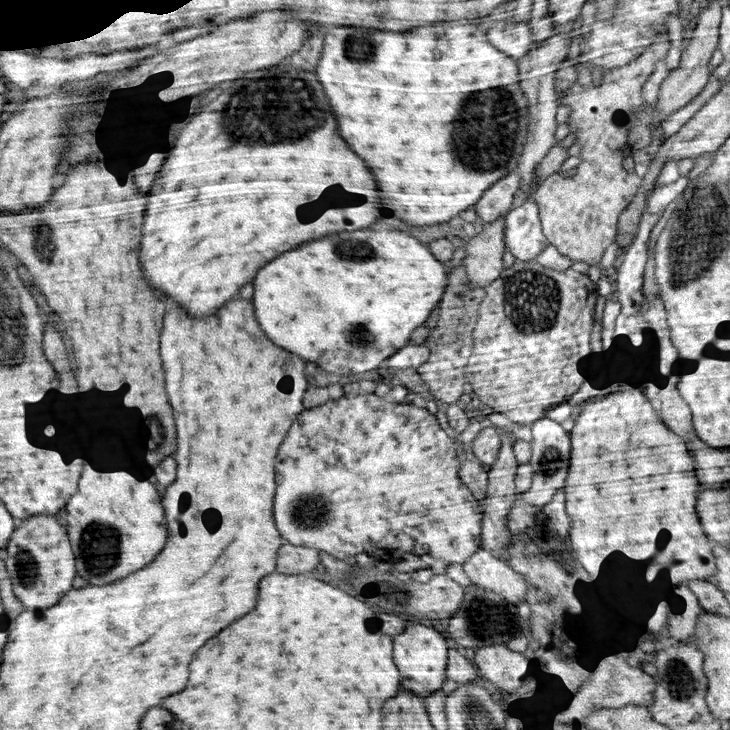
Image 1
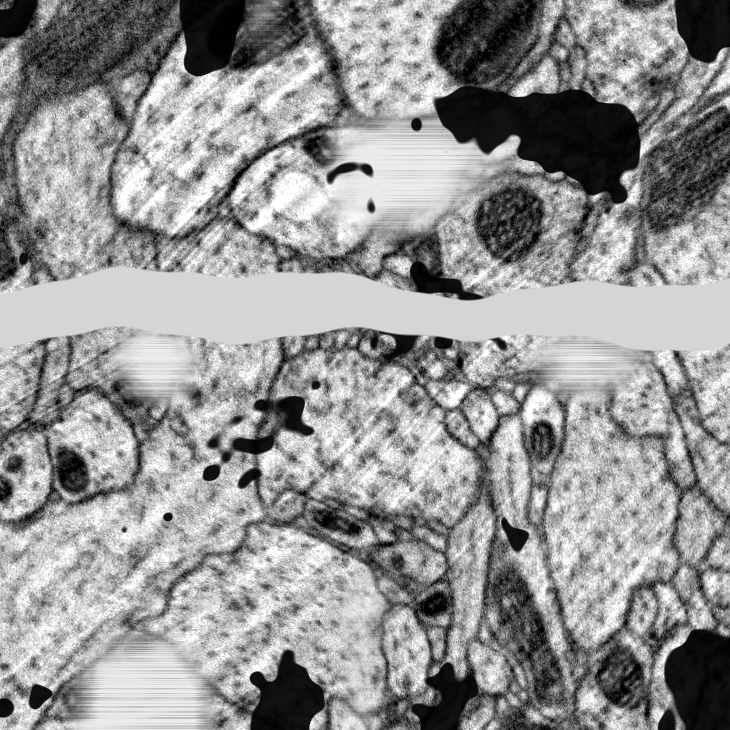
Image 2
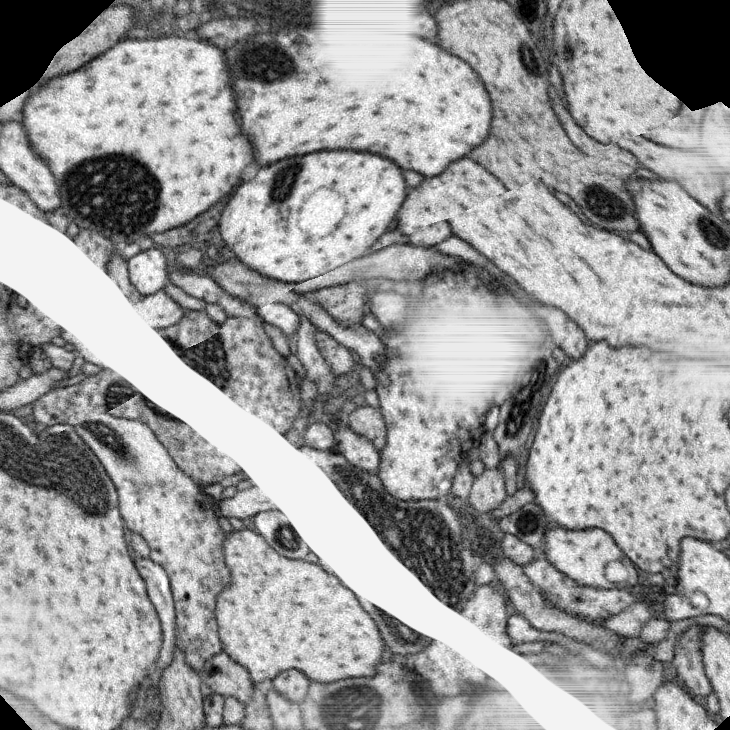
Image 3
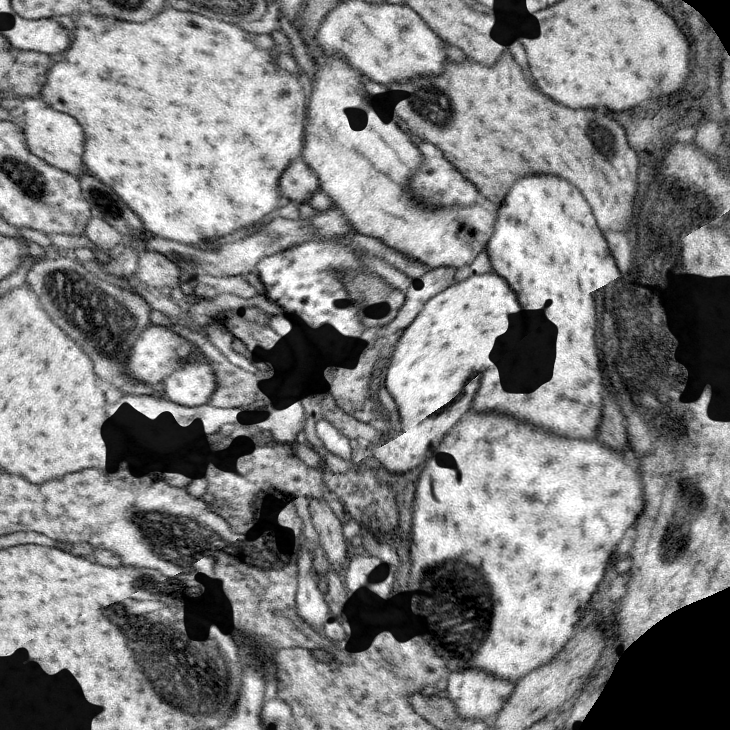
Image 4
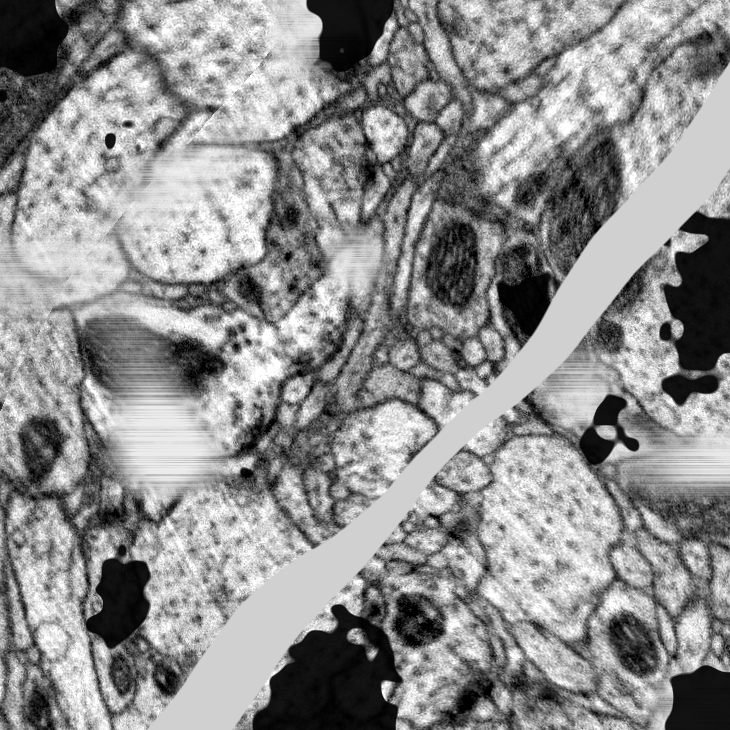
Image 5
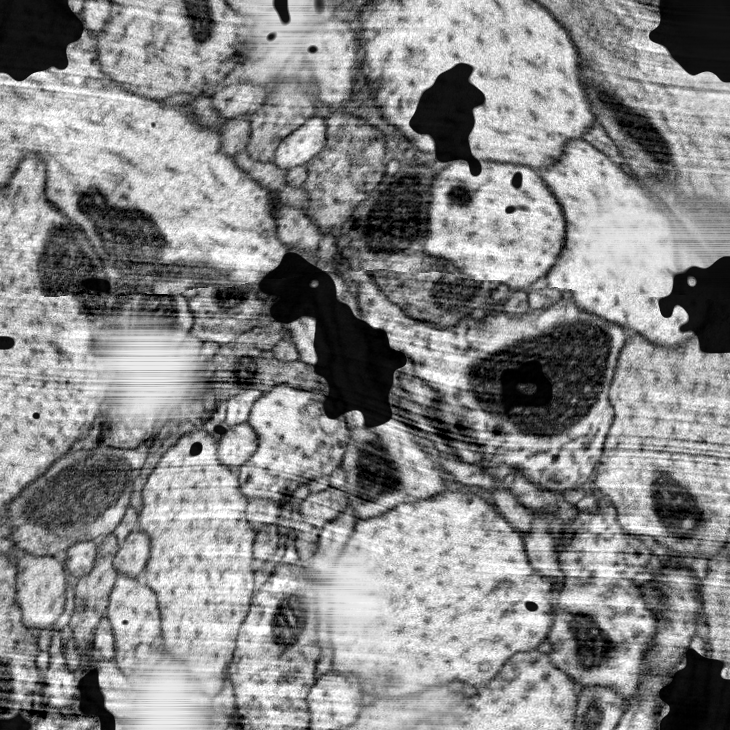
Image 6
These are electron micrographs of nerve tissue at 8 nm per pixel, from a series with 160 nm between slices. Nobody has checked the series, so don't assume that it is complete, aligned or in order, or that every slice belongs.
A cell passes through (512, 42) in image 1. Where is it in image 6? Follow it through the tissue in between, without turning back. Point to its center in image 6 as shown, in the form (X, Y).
(328, 48)

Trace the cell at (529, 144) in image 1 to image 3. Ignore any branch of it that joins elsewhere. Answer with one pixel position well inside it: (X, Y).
(157, 312)

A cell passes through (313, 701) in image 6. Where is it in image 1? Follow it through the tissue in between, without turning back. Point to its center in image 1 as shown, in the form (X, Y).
(420, 655)

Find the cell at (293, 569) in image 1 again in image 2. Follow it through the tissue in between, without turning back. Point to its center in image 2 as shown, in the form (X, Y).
(290, 506)

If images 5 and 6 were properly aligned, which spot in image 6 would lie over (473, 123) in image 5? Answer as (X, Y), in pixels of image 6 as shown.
(196, 150)

